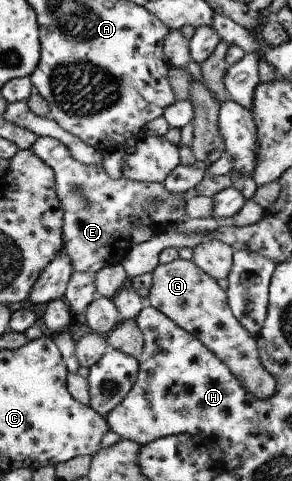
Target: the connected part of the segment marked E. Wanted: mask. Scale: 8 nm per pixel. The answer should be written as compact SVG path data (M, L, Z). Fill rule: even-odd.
M39 136L30 149L44 164L47 164L53 170L55 178L55 190L63 212L63 243L62 252L69 256L71 264L73 264L74 272L91 272L91 274L99 273L103 268L110 265L117 265L127 256L127 252L131 249L131 226L143 224L153 229L154 234L161 232L171 232L177 230L179 234L193 234L193 232L203 232L209 234L211 230L221 230L225 226L248 226L259 222L266 213L265 208L261 208L259 204L255 204L252 200L248 200L241 208L241 211L231 218L205 218L191 219L187 216L184 206L181 206L181 198L183 194L169 194L169 190L165 188L164 183L161 184L145 184L127 180L127 178L117 178L117 180L109 177L107 172L103 170L102 164L97 166L85 166L81 162L71 156L69 150L55 138Z

